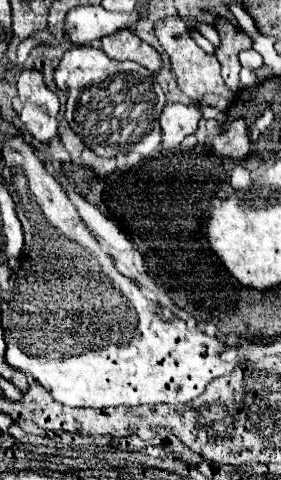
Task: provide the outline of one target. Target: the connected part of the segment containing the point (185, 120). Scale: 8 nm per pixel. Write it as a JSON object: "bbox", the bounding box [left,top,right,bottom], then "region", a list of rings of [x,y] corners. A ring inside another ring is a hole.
{"bbox":[160,104,202,150],"region":[[[166,104],[160,116],[163,148],[175,150],[186,136],[198,130],[200,118],[202,110],[198,104]]]}

